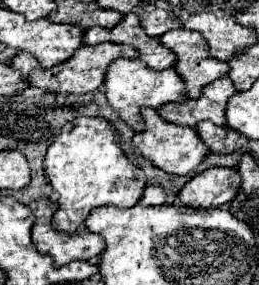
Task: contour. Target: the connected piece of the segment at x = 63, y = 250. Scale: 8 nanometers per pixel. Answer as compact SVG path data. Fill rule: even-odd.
M51 199L35 201L35 223L31 231L33 245L39 253L53 257L55 267L67 265L75 259L93 259L97 257L105 243L99 235L91 231L83 233L61 233L51 227L51 215L57 209L57 203Z

